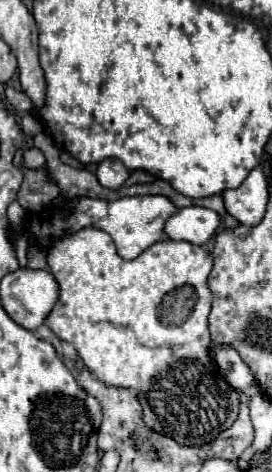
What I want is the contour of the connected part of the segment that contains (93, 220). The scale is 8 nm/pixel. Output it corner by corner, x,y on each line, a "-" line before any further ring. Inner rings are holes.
124,196
114,202
102,200
102,198
80,198
70,208
70,234
80,232
82,228
100,228
108,232
116,244
118,254
124,260
132,260
138,254
142,254
152,244
166,238
164,234
164,222
176,212
174,204
166,196

